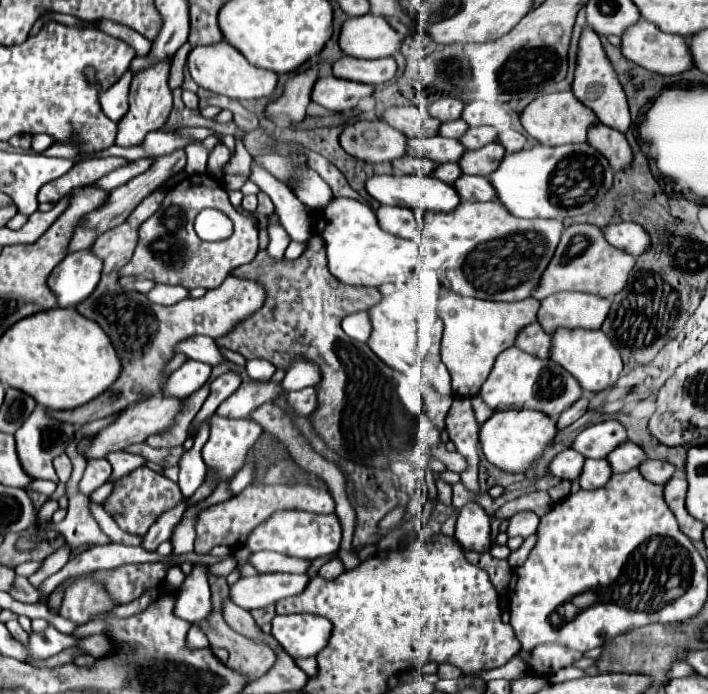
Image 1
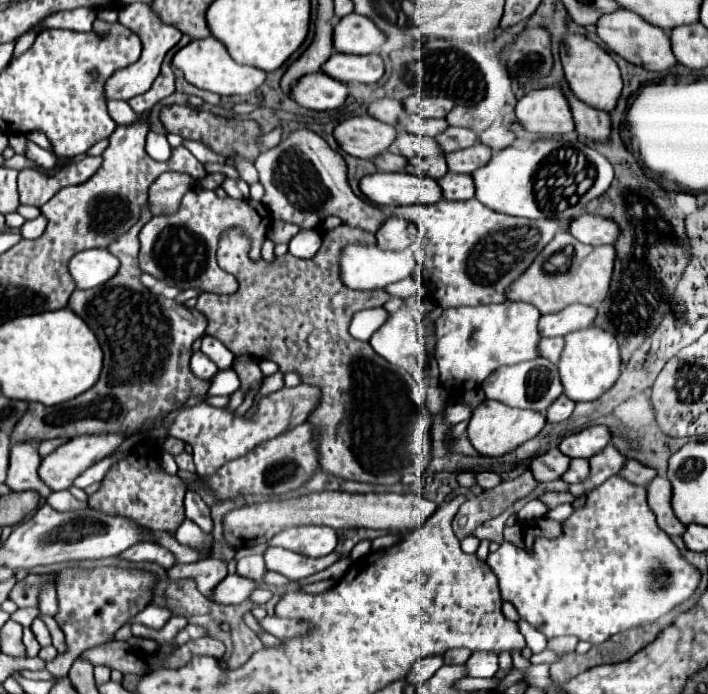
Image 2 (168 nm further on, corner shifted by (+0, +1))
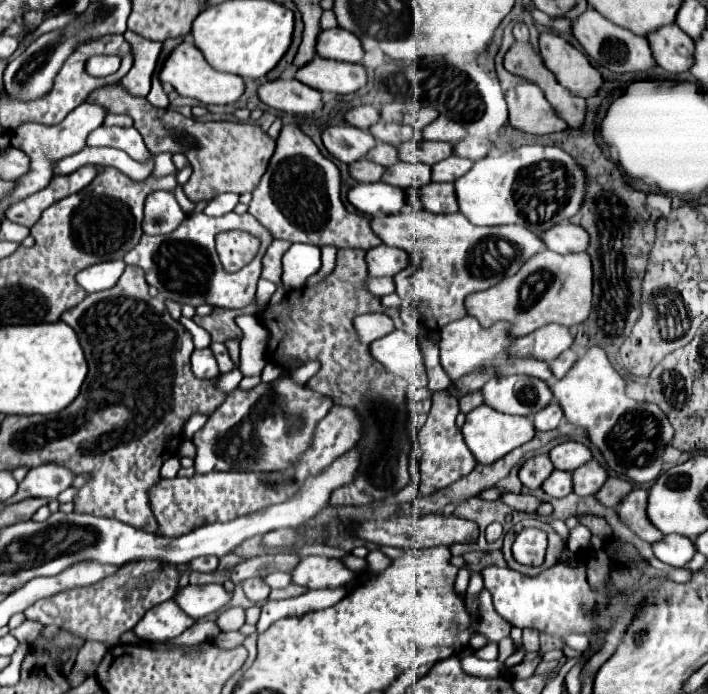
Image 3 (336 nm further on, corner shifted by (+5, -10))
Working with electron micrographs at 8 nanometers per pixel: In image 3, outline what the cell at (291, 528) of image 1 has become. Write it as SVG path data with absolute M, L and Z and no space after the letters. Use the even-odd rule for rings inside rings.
M305 556L293 570L293 578L307 590L321 590L345 586L347 582L355 580L355 572L351 572L341 560L335 558Z

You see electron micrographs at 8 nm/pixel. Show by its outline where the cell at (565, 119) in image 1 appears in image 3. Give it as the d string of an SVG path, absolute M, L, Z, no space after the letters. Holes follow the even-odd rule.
M535 84L509 88L505 92L505 102L509 108L509 124L521 132L543 136L567 128L565 120L555 114L555 108Z

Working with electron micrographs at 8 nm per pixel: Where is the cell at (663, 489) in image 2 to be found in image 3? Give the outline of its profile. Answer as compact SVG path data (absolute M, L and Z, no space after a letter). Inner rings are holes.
M633 488L617 506L617 516L619 520L631 530L635 532L641 540L645 542L653 542L653 540L661 540L661 534L657 532L657 528L653 528L649 524L649 520L645 520L645 498L647 492L641 488Z

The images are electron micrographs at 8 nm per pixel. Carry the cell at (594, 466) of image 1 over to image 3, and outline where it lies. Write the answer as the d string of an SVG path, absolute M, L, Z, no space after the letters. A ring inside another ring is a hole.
M553 470L551 476L541 484L543 492L549 496L567 496L573 492L573 482L571 482L571 472L563 470Z

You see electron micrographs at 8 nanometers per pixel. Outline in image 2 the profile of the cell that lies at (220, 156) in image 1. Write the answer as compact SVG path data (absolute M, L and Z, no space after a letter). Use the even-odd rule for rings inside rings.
M184 141L184 147L188 147L188 149L192 151L192 155L194 155L202 165L206 165L206 163L226 163L226 159L222 159L220 153L212 151L212 149L210 149L206 143L202 143L202 141Z

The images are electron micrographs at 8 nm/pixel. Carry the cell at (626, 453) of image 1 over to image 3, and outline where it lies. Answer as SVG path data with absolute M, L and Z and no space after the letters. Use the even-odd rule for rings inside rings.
M589 460L571 472L571 480L575 494L591 496L597 492L597 488L601 488L601 484L605 484L607 472L599 466L597 460Z

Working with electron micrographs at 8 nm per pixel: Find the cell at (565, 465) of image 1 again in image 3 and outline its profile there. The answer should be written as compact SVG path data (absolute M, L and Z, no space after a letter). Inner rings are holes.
M539 454L535 458L529 458L521 466L519 480L527 488L539 488L541 486L541 480L545 480L545 476L549 476L549 472L553 472L553 462L549 460L547 454Z

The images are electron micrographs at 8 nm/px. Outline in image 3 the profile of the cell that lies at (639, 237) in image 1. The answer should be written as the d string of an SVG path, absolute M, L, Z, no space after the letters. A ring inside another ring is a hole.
M555 224L553 228L539 234L543 244L559 254L569 252L585 252L589 244L589 234L577 224Z

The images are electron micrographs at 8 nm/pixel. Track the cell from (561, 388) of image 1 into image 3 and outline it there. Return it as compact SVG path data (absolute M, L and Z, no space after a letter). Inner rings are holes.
M519 374L493 378L481 392L485 396L485 404L491 408L505 414L521 414L527 418L531 418L553 400L547 382Z

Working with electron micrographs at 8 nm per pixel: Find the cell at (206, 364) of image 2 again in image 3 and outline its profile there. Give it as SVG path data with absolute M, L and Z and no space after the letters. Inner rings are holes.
M201 348L201 350L195 350L193 352L193 356L191 356L191 368L193 368L193 374L197 378L211 380L211 378L217 378L219 376L217 362L215 362L213 352L209 348Z

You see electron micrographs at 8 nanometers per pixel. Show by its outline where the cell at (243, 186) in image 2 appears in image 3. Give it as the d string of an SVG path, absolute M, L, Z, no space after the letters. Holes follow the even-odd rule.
M221 194L221 196L213 198L203 212L207 216L221 216L221 214L231 212L237 206L237 202L239 202L239 196L237 194Z

